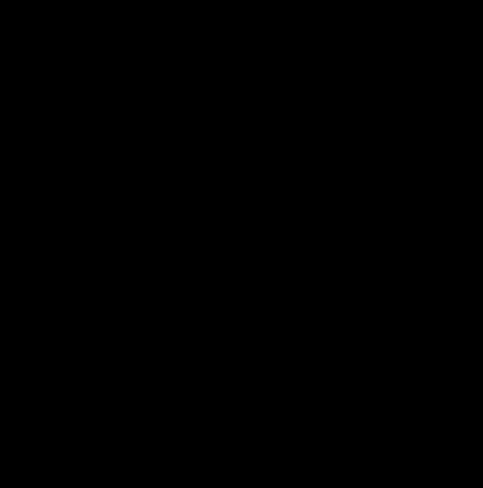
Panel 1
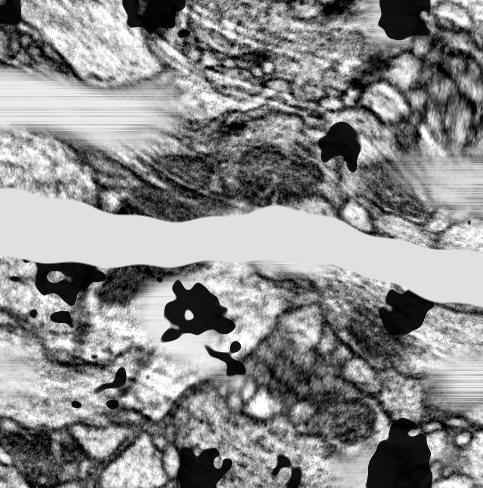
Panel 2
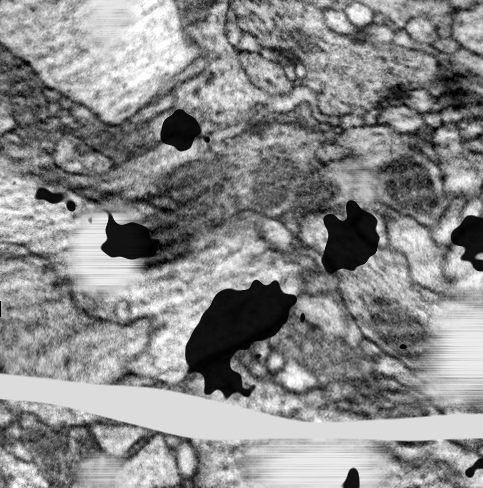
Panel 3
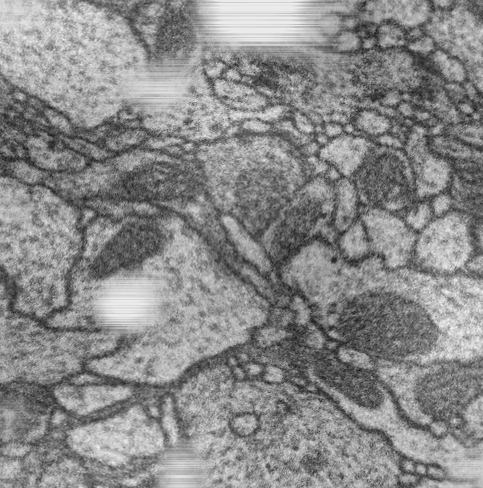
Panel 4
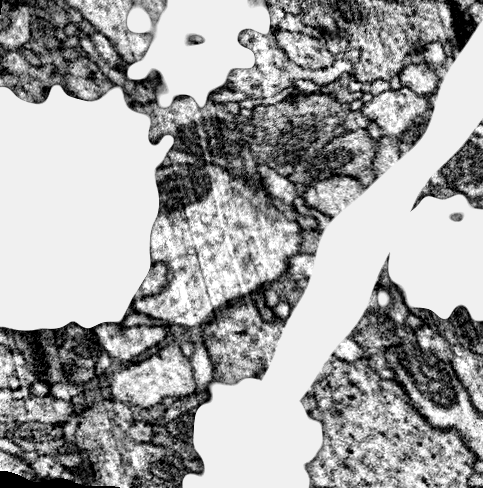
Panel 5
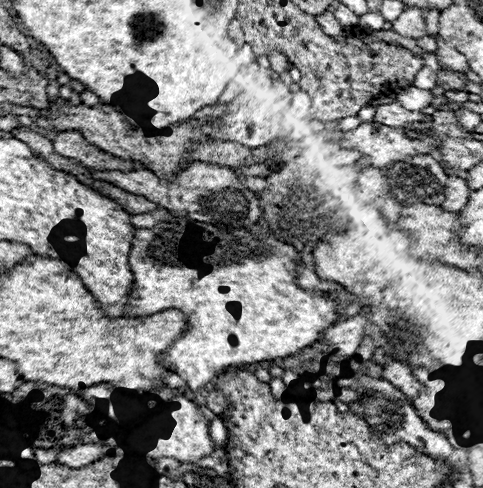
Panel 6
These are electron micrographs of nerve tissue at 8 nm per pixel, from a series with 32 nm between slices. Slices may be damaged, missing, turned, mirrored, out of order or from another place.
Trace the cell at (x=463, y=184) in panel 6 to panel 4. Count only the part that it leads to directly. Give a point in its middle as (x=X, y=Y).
(x=416, y=219)

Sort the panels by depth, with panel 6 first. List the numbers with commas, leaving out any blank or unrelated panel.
6, 2, 3, 5, 4

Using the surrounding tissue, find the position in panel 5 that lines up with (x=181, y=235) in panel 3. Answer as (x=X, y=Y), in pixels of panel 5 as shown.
(x=205, y=178)

